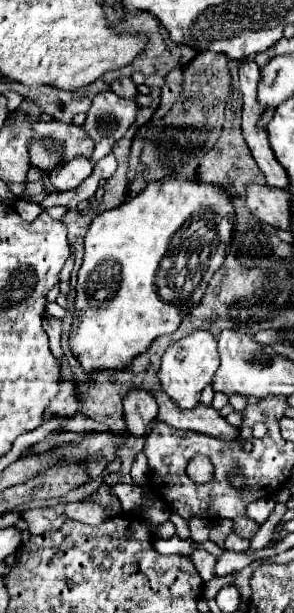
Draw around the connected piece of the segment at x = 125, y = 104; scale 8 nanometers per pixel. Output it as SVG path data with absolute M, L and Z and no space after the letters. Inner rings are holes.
M102 91L94 97L86 113L82 129L96 143L92 161L100 161L112 151L112 145L124 137L128 127L136 121L138 105L132 99L118 97L112 91Z

